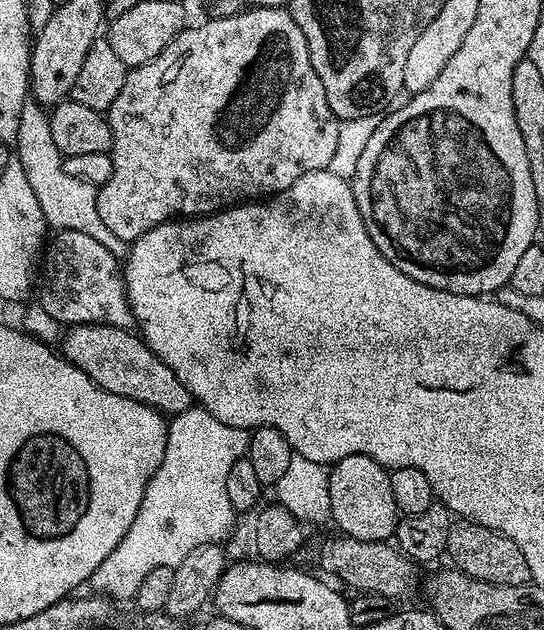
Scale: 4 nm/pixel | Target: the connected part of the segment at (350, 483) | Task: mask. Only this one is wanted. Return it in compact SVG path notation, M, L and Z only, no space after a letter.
M362 454L347 456L332 463L329 471L331 484L332 525L337 525L342 535L355 540L384 542L394 537L399 521L395 496L391 493L390 471Z

